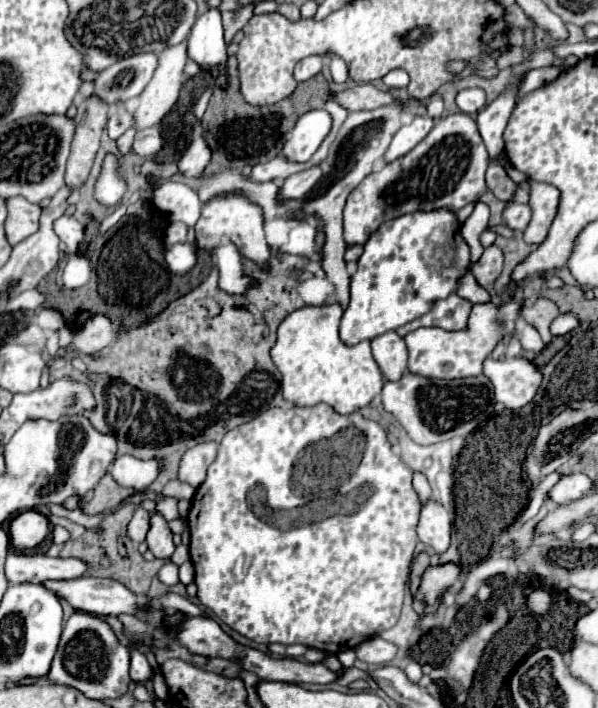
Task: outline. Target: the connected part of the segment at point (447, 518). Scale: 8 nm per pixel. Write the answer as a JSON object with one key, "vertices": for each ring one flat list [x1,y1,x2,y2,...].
{"vertices":[[434,499,426,501,420,511,418,539,436,553,444,553,450,545,450,531,452,531,450,511,436,503]]}

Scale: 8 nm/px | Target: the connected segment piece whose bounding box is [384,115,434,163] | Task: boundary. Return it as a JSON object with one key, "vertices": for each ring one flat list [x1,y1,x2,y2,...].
{"vertices":[[416,115,412,119,410,125,404,125,392,139,386,155,384,155,384,161,390,163,402,155,406,155,408,151,412,151,428,133,430,129,434,127,434,119,430,117,422,117,422,115]]}

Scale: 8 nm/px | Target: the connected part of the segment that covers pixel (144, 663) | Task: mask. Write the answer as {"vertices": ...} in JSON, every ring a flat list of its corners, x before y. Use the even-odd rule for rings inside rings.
{"vertices":[[132,651,130,653,130,679,134,683,144,683,152,677,152,669,148,665,148,659,140,653,140,651]]}

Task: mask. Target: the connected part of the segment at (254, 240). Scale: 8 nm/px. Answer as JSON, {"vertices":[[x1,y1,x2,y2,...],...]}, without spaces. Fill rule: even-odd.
{"vertices":[[232,195,232,197,218,197,212,199,202,207,202,217,196,223,196,245,198,249,204,251,214,251,220,241,232,241,242,257,252,259,262,271,268,271,268,259,270,259,270,247,266,245,264,239,264,229,262,229,262,209,258,205,252,205,246,197,242,195]]}

